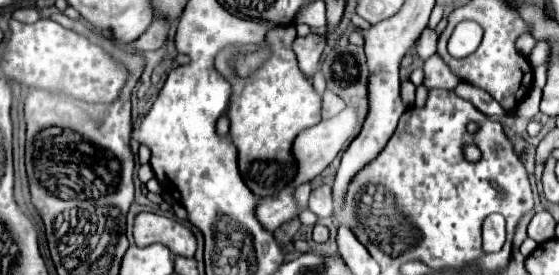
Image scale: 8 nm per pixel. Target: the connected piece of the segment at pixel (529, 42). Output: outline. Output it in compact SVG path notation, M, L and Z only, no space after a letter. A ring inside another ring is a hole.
M523 34L519 40L517 40L517 50L527 58L531 54L531 50L535 48L537 40L531 36L531 34Z

